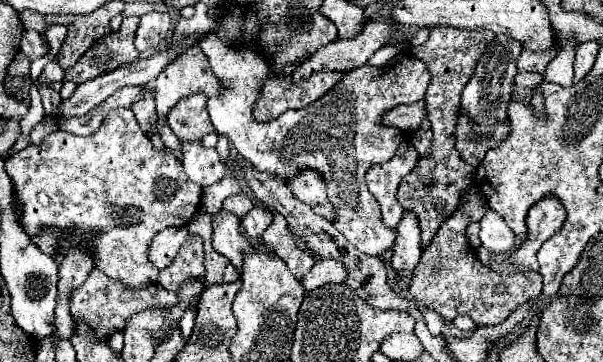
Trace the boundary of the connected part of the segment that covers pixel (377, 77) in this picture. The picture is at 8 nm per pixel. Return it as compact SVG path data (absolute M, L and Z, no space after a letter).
M216 32L206 34L200 48L224 84L222 96L208 98L208 110L216 132L224 134L238 154L250 158L256 170L284 178L304 168L318 170L324 176L328 198L338 210L334 226L364 254L378 256L390 248L396 232L382 224L378 200L366 188L364 172L372 164L392 160L404 138L408 138L406 132L394 126L384 126L382 116L390 108L411 104L413 99L424 99L431 76L422 60L410 54L400 54L384 66L358 66L344 72L342 80L310 106L284 112L278 120L260 124L252 118L252 102L256 102L266 80L266 62L254 54L254 50L224 44Z

